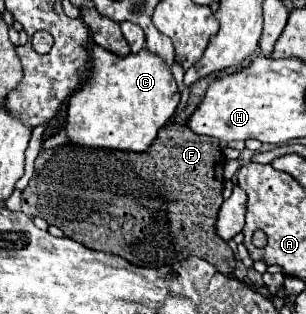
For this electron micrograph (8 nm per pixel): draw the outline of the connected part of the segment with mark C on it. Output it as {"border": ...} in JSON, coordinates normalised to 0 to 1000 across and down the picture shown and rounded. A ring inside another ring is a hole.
{"border":[[[301,143],[294,162],[301,182],[294,182],[288,258],[222,322],[222,392],[216,392],[222,443],[248,462],[301,462],[301,468],[340,468],[373,481],[438,481],[438,487],[477,481],[510,443],[523,404],[536,404],[556,385],[588,322],[588,290],[556,220],[536,207],[529,188],[484,169],[484,156],[444,175],[425,169],[418,182],[386,182],[320,143]]]}

